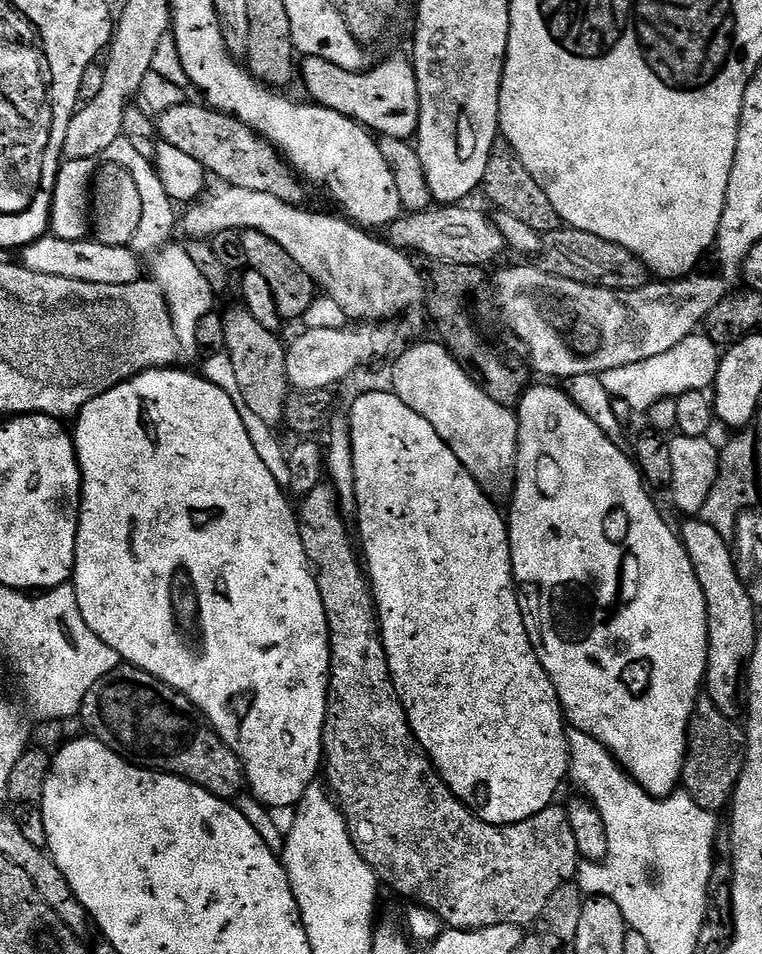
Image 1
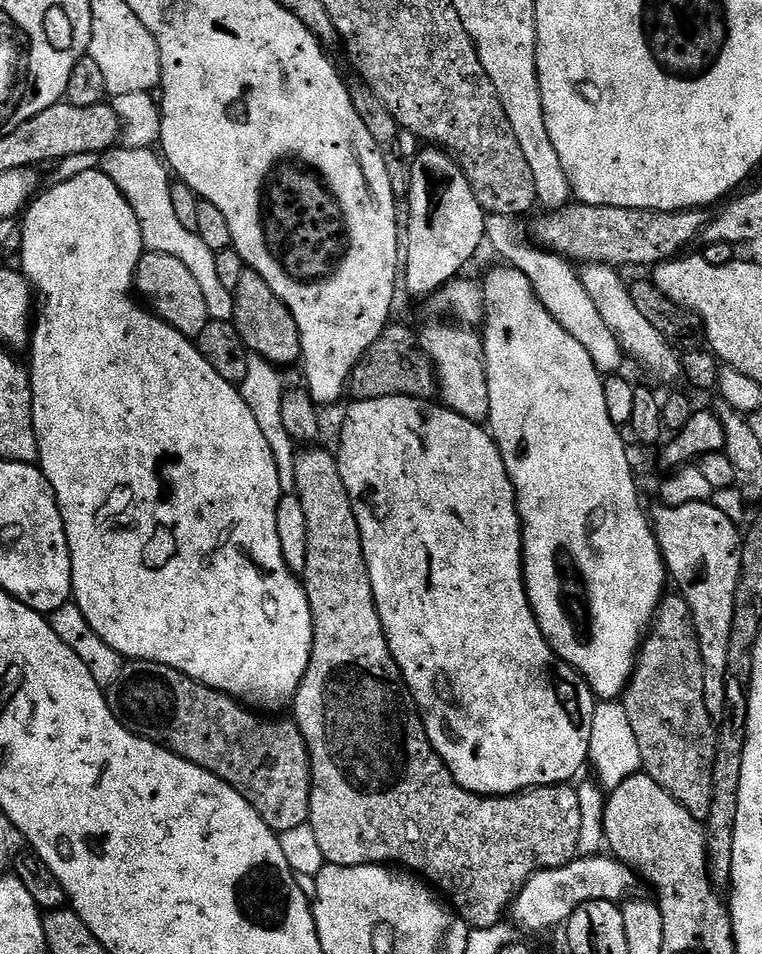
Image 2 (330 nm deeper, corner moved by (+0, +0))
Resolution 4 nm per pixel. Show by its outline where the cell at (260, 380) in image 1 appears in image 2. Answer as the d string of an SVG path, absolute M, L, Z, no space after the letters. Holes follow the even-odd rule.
M316 450L297 451L294 462L295 495L300 497L302 510L306 513L308 531L308 553L306 570L302 573L302 583L310 602L314 626L310 666L302 678L300 689L296 691L294 722L300 727L300 733L308 747L308 756L312 760L312 793L308 824L310 829L312 828L313 838L316 839L316 848L325 856L323 859L334 866L362 866L363 864L403 866L409 873L422 874L429 885L435 886L443 893L447 903L469 926L473 929L492 928L509 915L516 896L524 889L526 882L535 872L542 872L546 868L560 868L563 864L569 864L577 859L582 827L579 794L575 787L568 784L550 784L546 788L529 788L528 791L518 792L515 796L480 796L477 792L466 790L454 779L452 771L445 766L443 758L434 750L424 729L424 718L416 706L416 700L406 686L404 675L400 673L400 667L394 662L388 649L388 639L384 633L382 618L378 614L378 606L374 602L374 590L370 586L370 574L364 561L364 547L358 530L358 518L354 518L354 510L346 486L342 482L337 457L333 453L331 456L328 452L312 451Z

